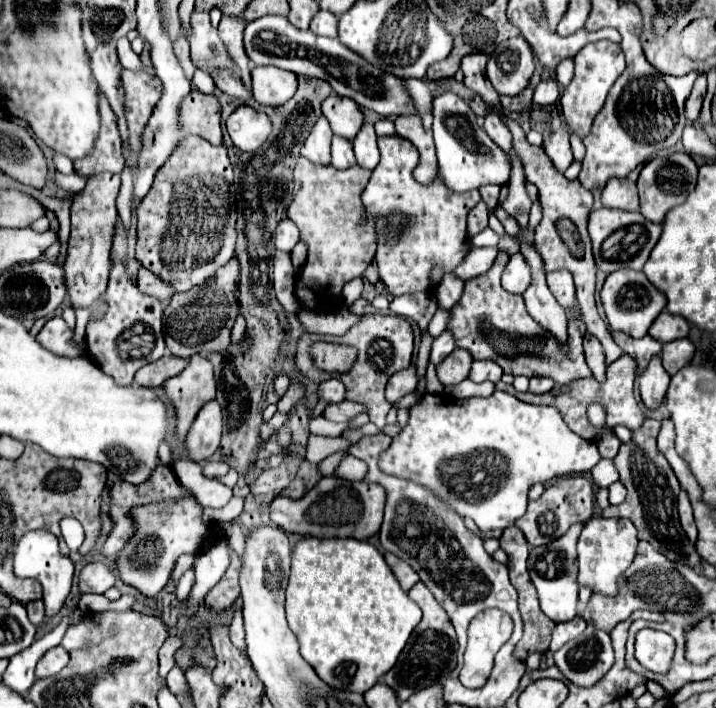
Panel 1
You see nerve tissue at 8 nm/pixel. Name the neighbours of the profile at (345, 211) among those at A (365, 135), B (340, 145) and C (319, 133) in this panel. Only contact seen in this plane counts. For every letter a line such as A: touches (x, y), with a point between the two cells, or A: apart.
A: touches (364, 167)
B: touches (341, 169)
C: touches (314, 162)

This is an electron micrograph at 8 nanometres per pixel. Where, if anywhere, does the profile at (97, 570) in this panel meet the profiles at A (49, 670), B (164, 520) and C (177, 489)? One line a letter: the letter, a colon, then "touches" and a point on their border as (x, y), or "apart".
A: apart
B: touches (116, 571)
C: touches (107, 560)

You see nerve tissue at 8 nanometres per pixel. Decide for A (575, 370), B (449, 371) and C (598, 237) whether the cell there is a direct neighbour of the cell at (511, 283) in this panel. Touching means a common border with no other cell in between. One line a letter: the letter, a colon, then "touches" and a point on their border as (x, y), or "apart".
A: touches (501, 281)
B: apart
C: apart

